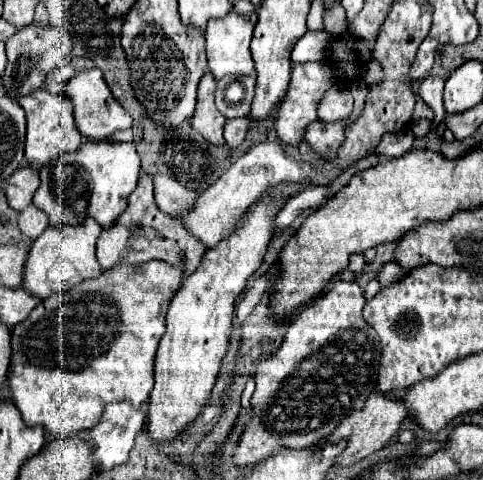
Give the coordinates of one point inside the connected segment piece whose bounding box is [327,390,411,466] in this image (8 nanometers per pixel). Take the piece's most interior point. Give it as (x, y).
(366, 430)

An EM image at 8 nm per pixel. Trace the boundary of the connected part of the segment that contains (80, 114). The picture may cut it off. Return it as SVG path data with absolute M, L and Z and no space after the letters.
M99 68L81 70L77 76L73 76L67 84L67 96L73 104L73 116L75 116L77 128L85 138L103 140L103 138L109 138L111 134L115 134L119 130L129 130L131 128L131 116L113 98L109 86L103 80L103 72Z

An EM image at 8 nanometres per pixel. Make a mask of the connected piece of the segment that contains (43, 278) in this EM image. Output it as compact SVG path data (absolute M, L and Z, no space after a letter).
M91 218L87 224L75 226L75 228L73 226L47 226L45 232L33 240L27 252L21 288L37 296L39 300L45 300L51 294L69 292L75 284L83 282L85 278L101 276L101 266L95 258L95 242L99 234L101 234L101 228Z

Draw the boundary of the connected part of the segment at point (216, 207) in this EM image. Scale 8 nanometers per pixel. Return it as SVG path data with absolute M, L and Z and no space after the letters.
M277 142L257 144L245 156L241 156L217 182L197 192L193 206L175 218L179 218L185 224L185 228L189 228L189 232L197 236L197 240L201 240L201 244L205 244L205 248L209 250L217 246L217 242L237 226L247 208L269 188L281 182L299 182L305 178L309 178L309 164L295 162L293 158L285 156Z

